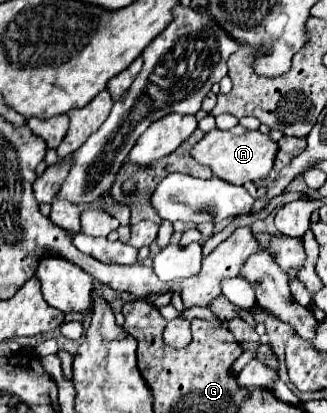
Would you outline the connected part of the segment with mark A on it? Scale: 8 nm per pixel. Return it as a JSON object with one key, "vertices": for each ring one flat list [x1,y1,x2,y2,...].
{"vertices":[[236,125,228,131,220,131,220,129,208,131,192,147,192,157,198,163,208,165,212,169,214,177,228,181,232,185,244,185,246,181,264,179,270,173,274,157,276,157,276,143,268,135,262,135,260,131,248,131,248,129,242,129,240,125]]}

